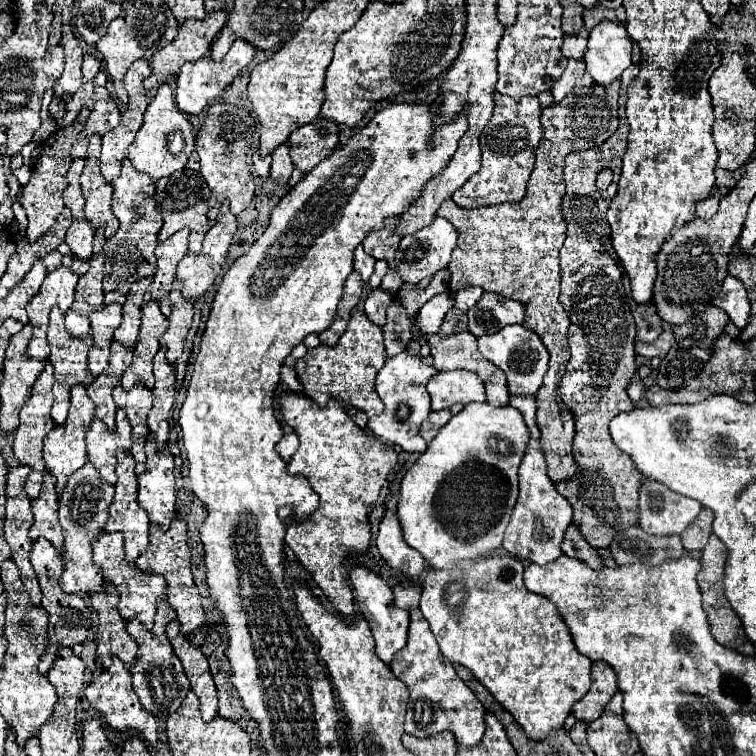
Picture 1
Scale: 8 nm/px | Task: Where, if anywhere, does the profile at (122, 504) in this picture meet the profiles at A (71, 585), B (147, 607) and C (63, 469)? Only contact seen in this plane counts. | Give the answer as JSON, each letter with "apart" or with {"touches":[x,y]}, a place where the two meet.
{"A":{"touches":[108,507]},"B":{"touches":[123,544]},"C":"apart"}

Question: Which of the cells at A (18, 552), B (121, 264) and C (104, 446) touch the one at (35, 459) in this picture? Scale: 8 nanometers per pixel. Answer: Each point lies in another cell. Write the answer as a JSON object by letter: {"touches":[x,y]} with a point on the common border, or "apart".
{"A":{"touches":[26,480]},"B":"apart","C":"apart"}

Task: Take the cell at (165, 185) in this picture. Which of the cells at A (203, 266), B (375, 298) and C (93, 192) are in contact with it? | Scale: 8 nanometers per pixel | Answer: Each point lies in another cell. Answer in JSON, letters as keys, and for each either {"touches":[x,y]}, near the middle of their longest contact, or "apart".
{"A":{"touches":[203,240]},"B":"apart","C":"apart"}

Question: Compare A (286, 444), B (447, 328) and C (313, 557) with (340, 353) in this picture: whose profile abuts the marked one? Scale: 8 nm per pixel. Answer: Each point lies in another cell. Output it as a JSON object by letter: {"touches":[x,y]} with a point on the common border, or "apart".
{"A":"apart","B":"apart","C":{"touches":[327,403]}}

